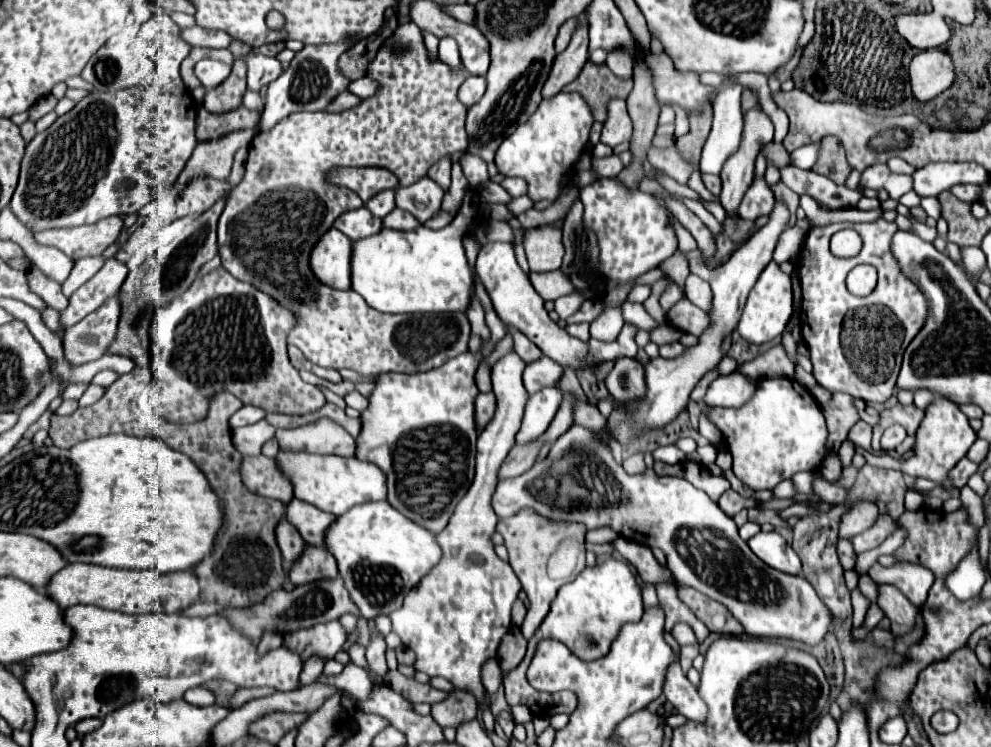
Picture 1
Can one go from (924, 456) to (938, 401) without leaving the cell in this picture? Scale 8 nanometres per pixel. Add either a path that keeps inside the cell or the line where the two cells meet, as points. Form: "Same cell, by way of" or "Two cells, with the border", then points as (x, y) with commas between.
Same cell, by way of (935, 432)

